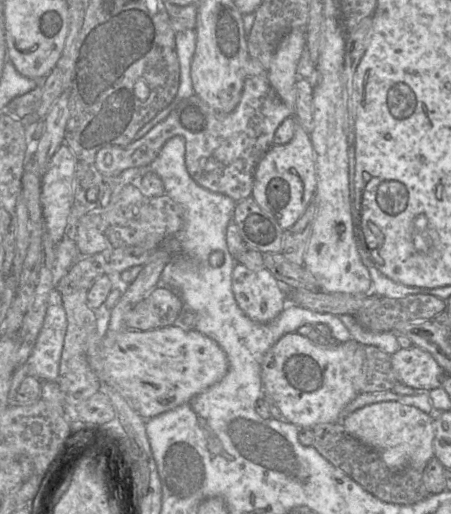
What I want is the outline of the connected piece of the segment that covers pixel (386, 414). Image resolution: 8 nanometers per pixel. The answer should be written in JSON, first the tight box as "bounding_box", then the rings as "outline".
{"bounding_box":[342,401,434,470],"outline":[[[385,401],[364,406],[342,422],[345,431],[375,450],[391,470],[425,468],[434,457],[434,414],[397,401]]]}

